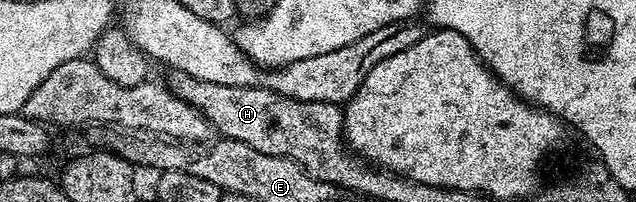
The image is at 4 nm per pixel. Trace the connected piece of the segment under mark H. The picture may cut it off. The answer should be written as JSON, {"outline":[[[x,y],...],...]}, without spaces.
{"outline":[[[172,71],[170,75],[169,89],[173,95],[200,112],[220,137],[245,142],[245,146],[253,146],[253,150],[261,154],[284,156],[285,159],[300,164],[313,178],[328,179],[329,173],[319,168],[319,163],[323,160],[322,154],[315,152],[312,156],[306,156],[303,151],[307,148],[310,136],[315,140],[323,140],[326,136],[331,140],[344,139],[340,105],[301,102],[268,88],[217,86],[217,82],[201,82],[201,78],[193,78],[184,72]]]}

